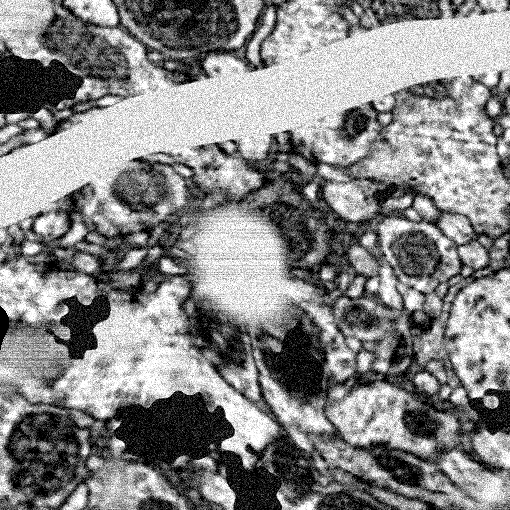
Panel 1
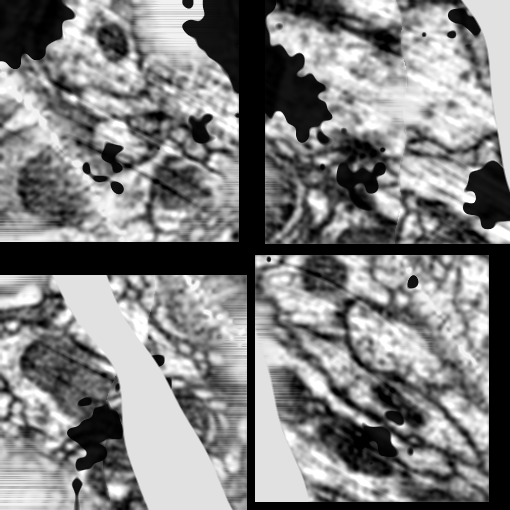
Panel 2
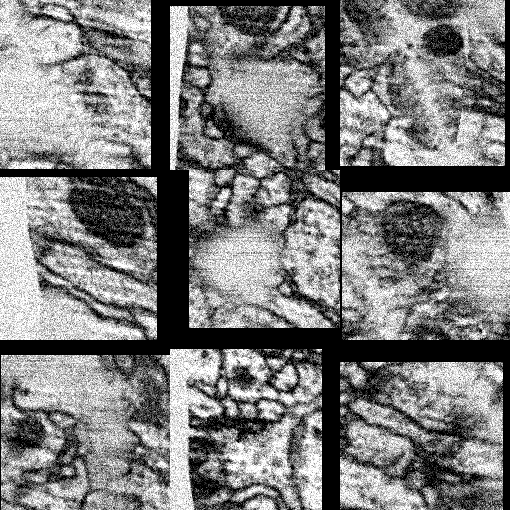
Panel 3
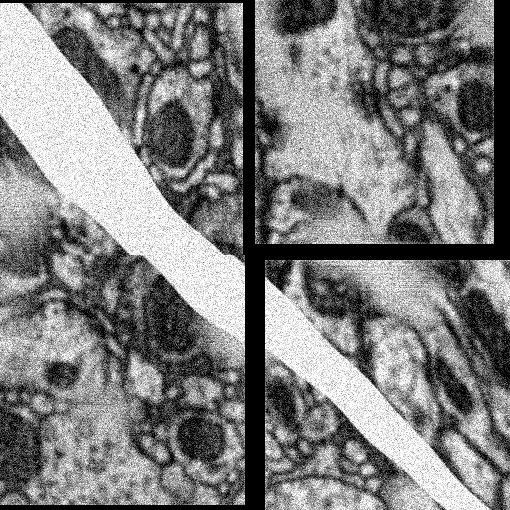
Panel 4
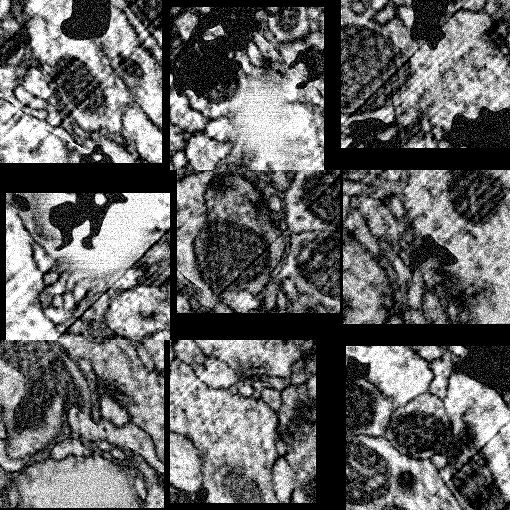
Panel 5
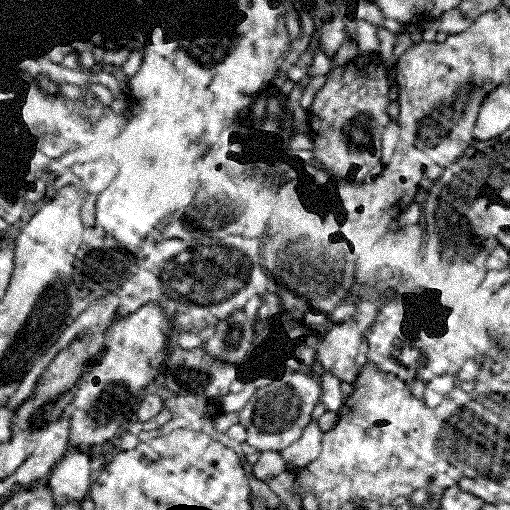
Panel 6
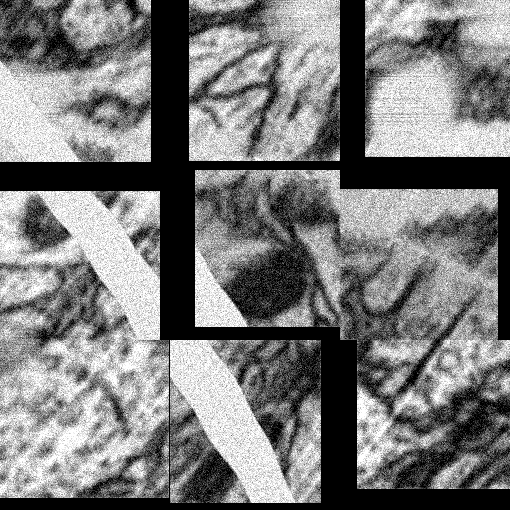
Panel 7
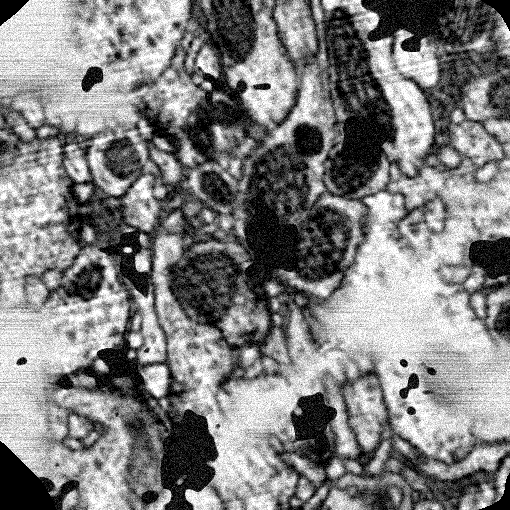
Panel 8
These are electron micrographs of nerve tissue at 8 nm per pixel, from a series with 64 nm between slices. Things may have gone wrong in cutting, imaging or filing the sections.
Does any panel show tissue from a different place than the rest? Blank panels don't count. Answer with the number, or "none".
7

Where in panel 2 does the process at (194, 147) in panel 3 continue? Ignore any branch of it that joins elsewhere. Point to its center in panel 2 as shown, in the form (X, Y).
(88, 40)

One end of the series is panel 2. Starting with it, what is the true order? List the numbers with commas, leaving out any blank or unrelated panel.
2, 4, 1, 6, 5, 8, 3

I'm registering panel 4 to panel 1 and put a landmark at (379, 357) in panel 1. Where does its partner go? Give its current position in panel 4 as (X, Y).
(319, 402)

